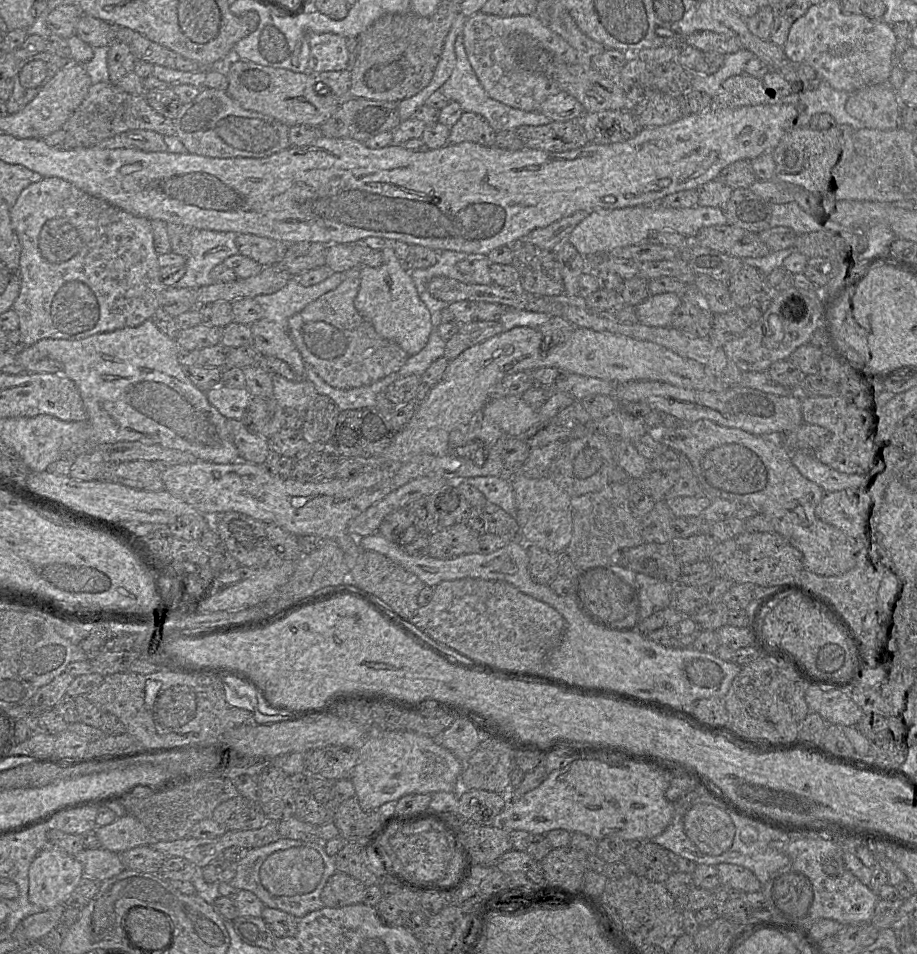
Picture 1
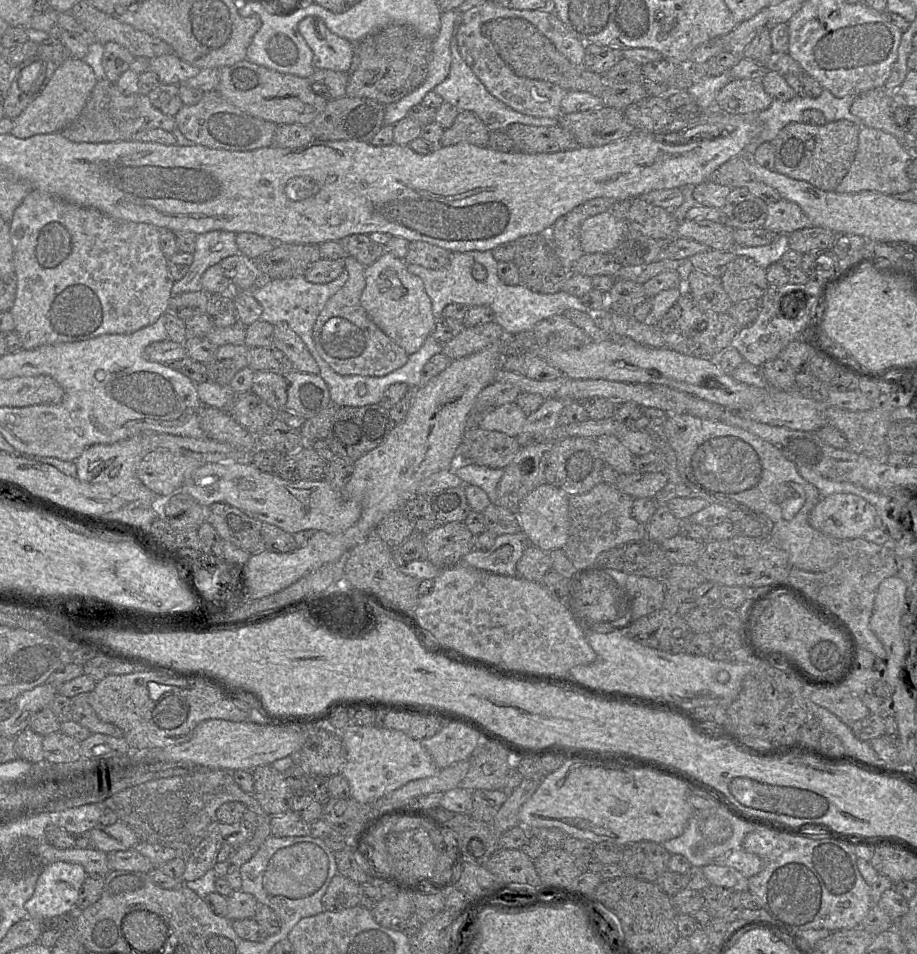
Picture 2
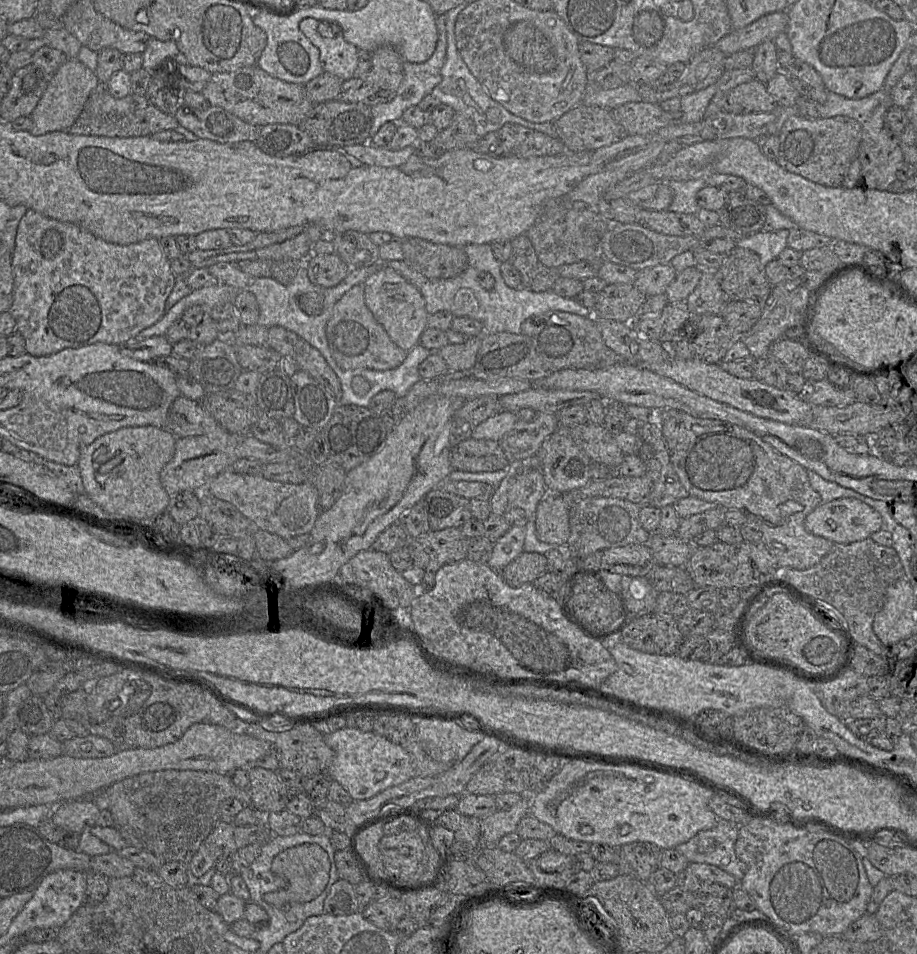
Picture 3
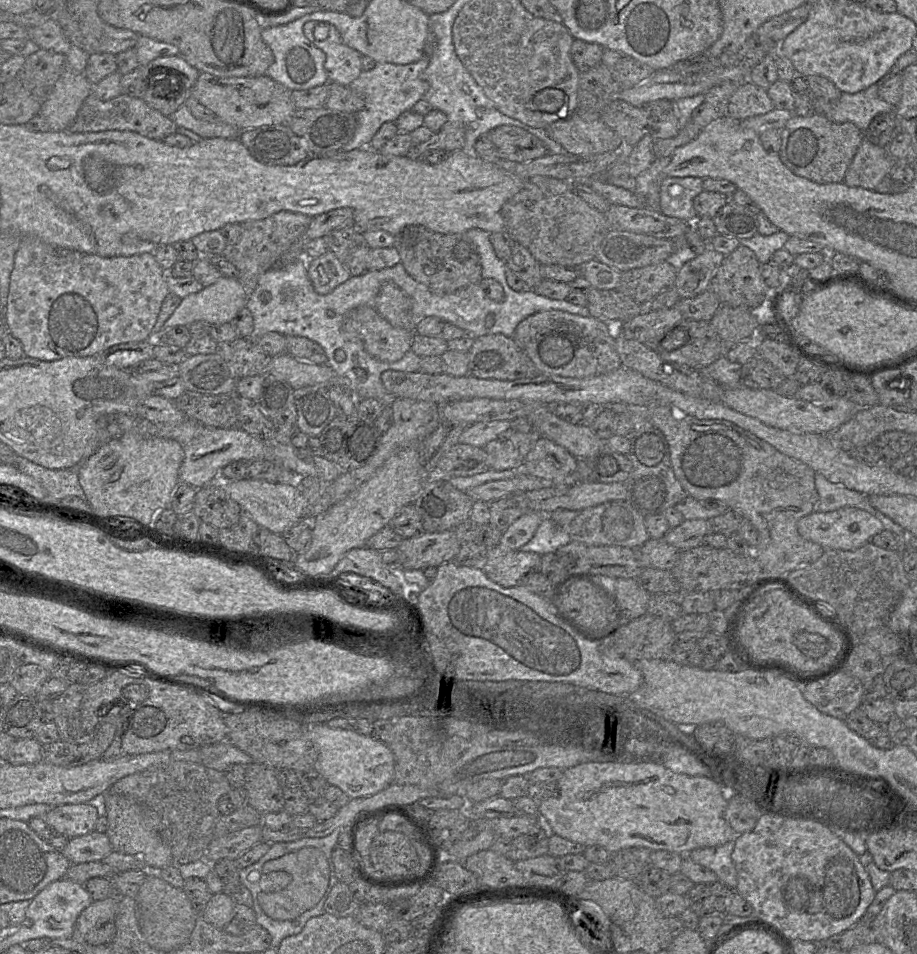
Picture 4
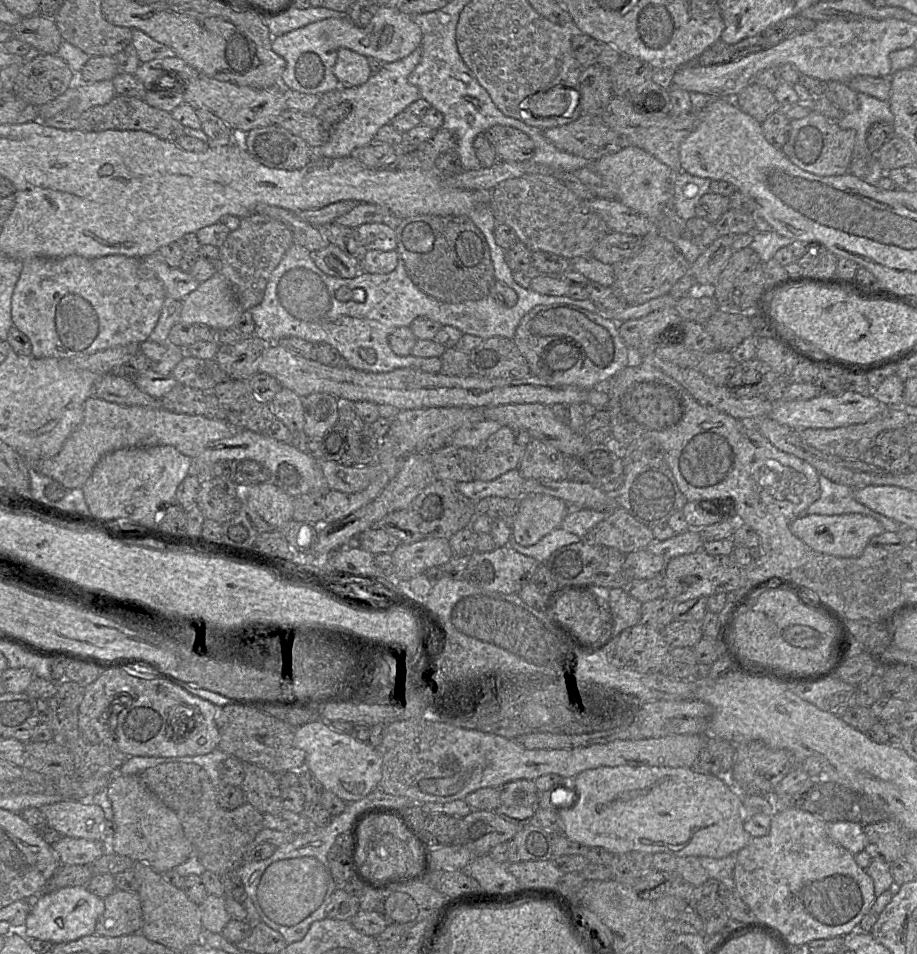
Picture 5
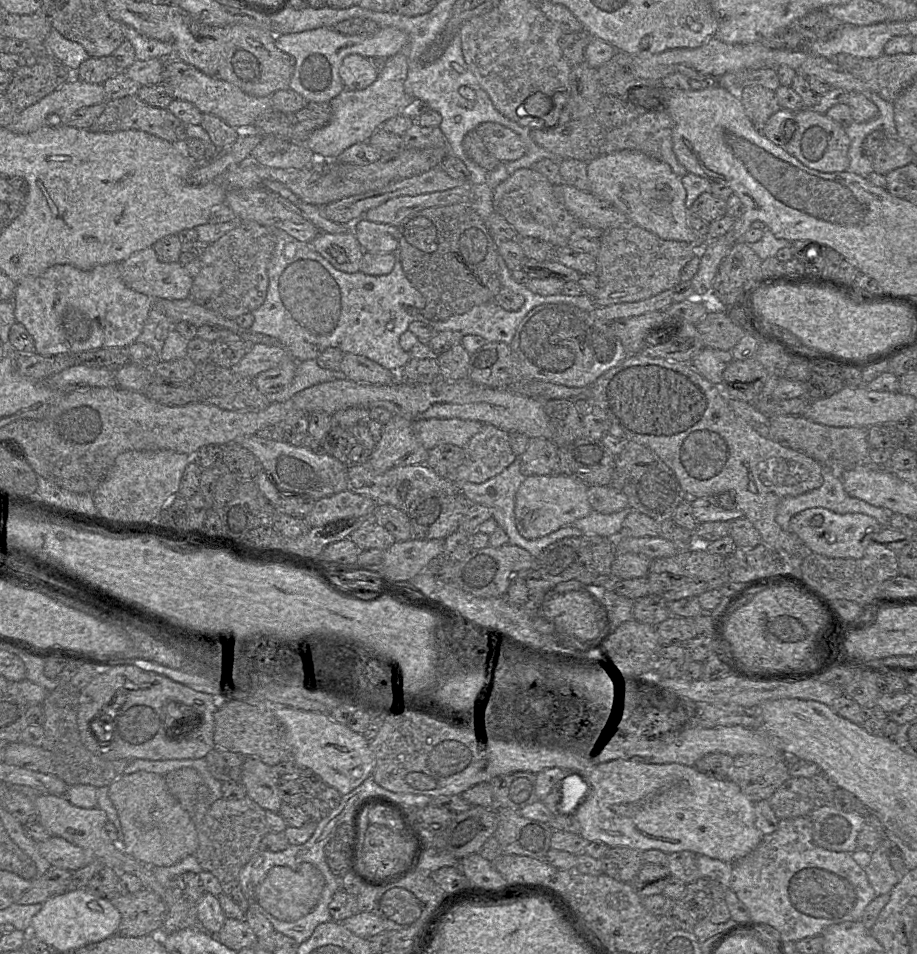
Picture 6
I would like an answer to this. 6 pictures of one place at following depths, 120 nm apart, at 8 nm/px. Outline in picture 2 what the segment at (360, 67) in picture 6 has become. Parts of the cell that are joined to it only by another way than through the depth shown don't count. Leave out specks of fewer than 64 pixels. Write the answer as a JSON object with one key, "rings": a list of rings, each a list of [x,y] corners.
{"rings":[[[306,17],[298,29],[313,52],[316,70],[327,69],[347,72],[354,55],[354,44],[332,33],[317,17]]]}

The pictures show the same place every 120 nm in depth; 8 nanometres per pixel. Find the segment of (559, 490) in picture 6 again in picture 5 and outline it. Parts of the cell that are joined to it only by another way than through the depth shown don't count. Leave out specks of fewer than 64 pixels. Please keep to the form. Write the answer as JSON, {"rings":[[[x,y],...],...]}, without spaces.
{"rings":[[[544,494],[524,496],[520,499],[518,513],[511,521],[512,539],[522,546],[534,545],[551,531],[559,528],[569,512],[569,505],[562,499]]]}

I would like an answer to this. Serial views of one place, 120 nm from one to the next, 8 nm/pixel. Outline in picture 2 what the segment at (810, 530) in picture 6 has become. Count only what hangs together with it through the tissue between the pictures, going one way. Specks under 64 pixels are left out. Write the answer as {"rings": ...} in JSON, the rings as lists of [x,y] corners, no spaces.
{"rings":[[[834,493],[825,497],[821,497],[819,502],[809,514],[809,524],[813,528],[837,540],[863,537],[866,531],[876,527],[876,520],[876,508],[866,499],[853,493]]]}

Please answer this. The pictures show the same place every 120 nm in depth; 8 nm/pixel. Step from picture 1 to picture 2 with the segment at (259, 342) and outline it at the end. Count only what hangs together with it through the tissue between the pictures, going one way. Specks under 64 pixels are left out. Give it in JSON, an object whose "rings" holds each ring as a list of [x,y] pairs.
{"rings":[[[279,322],[274,324],[273,332],[273,348],[280,350],[291,362],[294,370],[319,375],[319,367],[308,351],[306,345],[301,340],[301,338],[291,330],[285,323]]]}

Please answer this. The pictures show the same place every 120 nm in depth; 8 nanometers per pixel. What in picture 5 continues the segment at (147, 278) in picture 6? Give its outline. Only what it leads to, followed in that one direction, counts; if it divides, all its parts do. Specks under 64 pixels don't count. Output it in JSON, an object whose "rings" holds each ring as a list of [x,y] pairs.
{"rings":[[[157,254],[141,259],[141,266],[144,269],[151,270],[154,277],[163,284],[166,297],[178,301],[182,301],[200,284],[190,273],[185,273],[178,267],[170,267]]]}

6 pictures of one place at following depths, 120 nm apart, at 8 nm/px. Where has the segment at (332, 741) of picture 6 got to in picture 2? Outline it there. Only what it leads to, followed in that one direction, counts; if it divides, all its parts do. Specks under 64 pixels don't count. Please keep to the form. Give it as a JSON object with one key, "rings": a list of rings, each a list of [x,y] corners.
{"rings":[[[350,723],[339,734],[346,750],[346,763],[341,774],[349,783],[351,798],[362,806],[374,806],[386,795],[404,786],[408,782],[434,776],[441,770],[434,763],[422,742],[411,738],[402,731],[379,728],[376,726],[359,726]]]}

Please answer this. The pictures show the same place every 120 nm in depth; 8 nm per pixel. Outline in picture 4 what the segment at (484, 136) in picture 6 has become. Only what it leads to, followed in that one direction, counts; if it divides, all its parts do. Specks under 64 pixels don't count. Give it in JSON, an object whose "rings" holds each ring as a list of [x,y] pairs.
{"rings":[[[501,125],[487,134],[502,161],[529,162],[548,154],[542,140],[517,126]]]}

